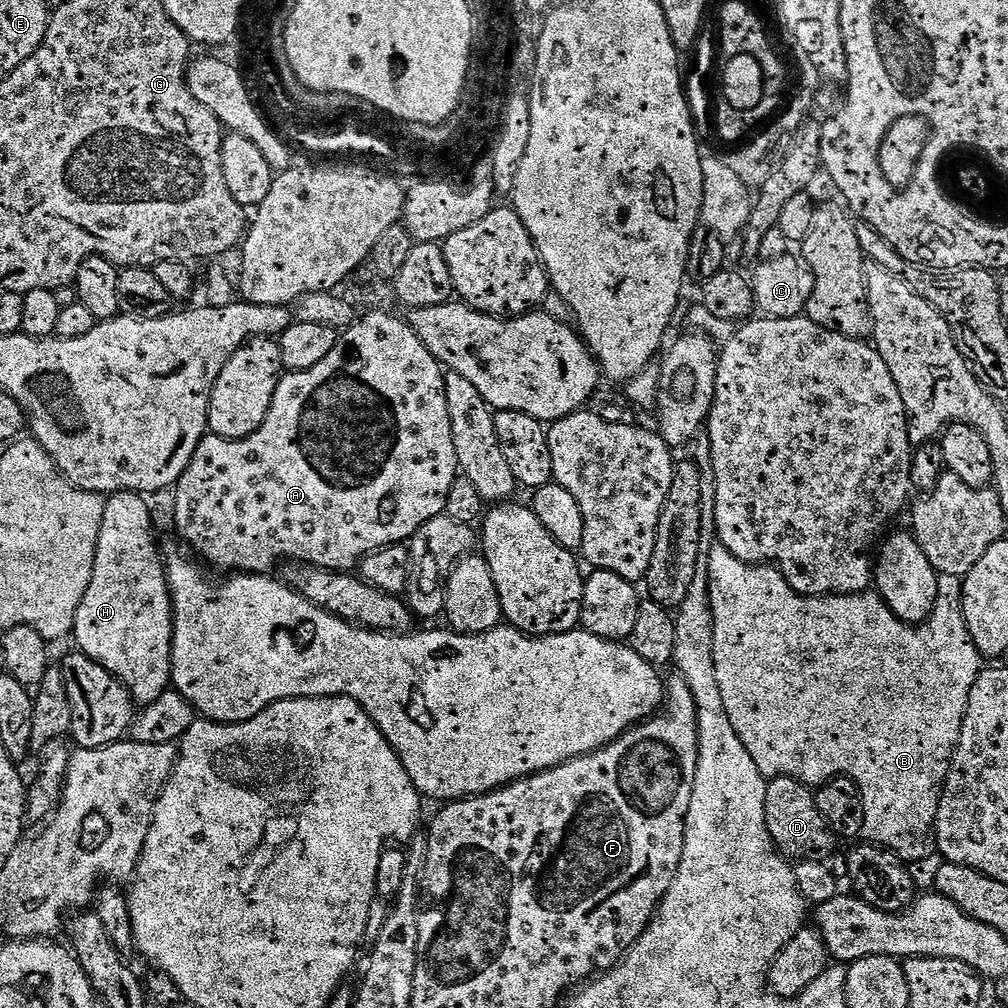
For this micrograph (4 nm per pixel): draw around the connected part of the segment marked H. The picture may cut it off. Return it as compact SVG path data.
M113 492L105 499L90 586L82 594L72 627L75 647L102 665L140 706L154 702L172 682L172 599L168 594L166 564L162 556L160 560L152 537L152 512L144 500L147 499L138 492Z

